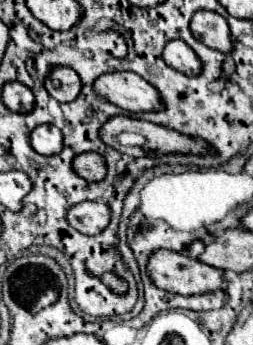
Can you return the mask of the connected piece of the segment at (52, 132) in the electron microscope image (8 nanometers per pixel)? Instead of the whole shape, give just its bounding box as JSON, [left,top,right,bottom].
[30,125,64,155]

